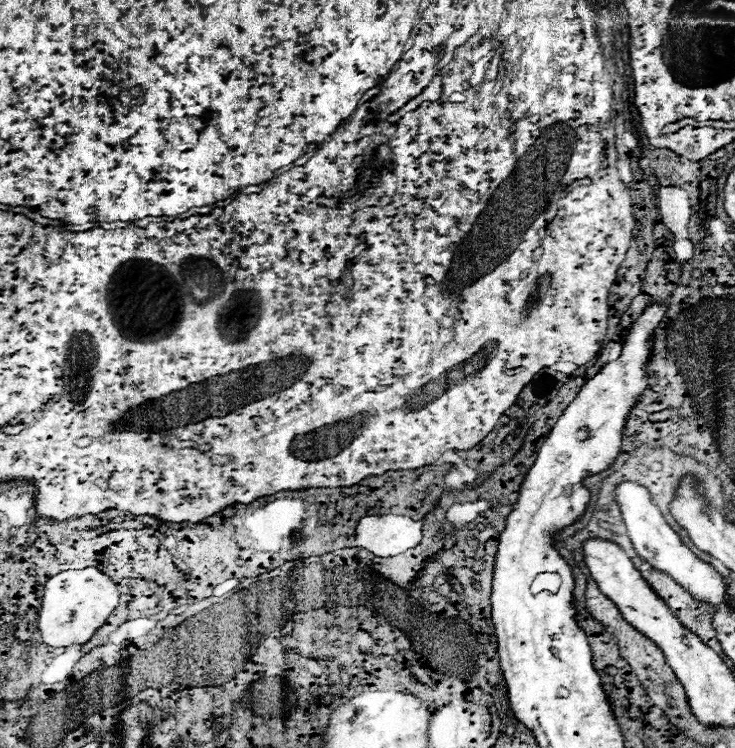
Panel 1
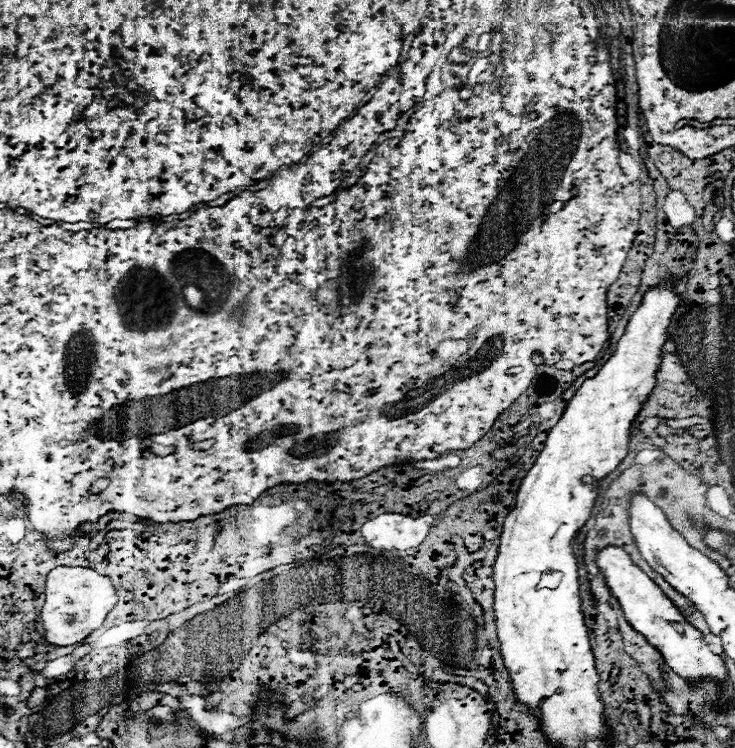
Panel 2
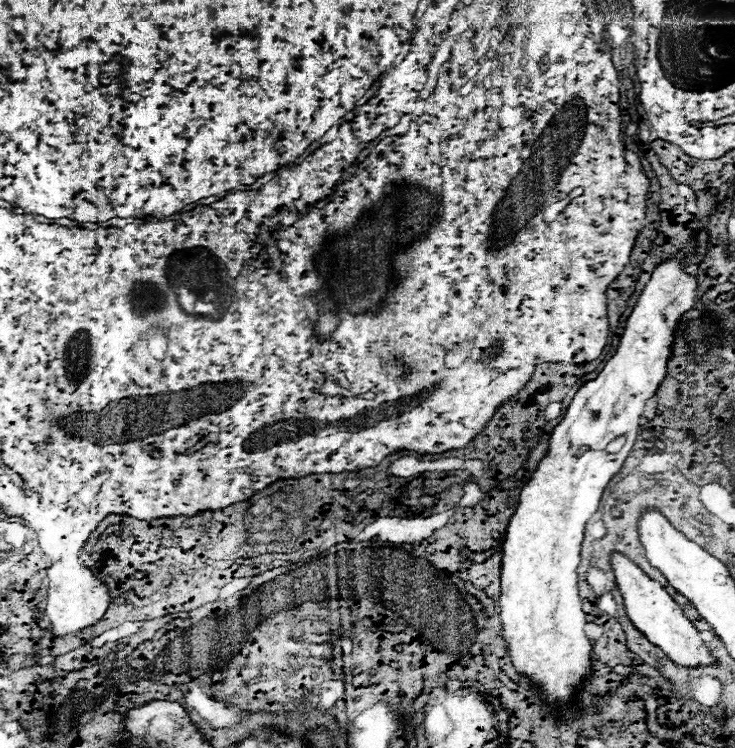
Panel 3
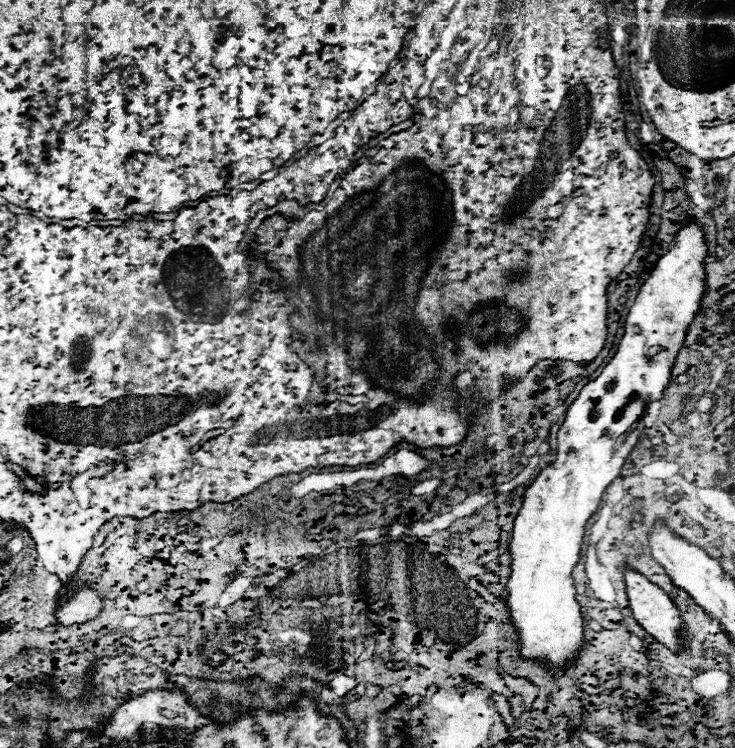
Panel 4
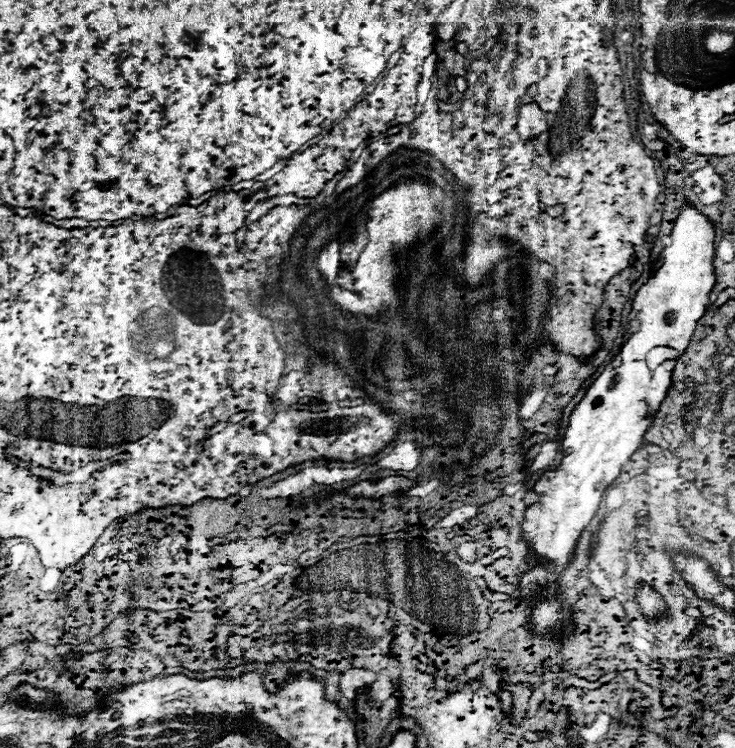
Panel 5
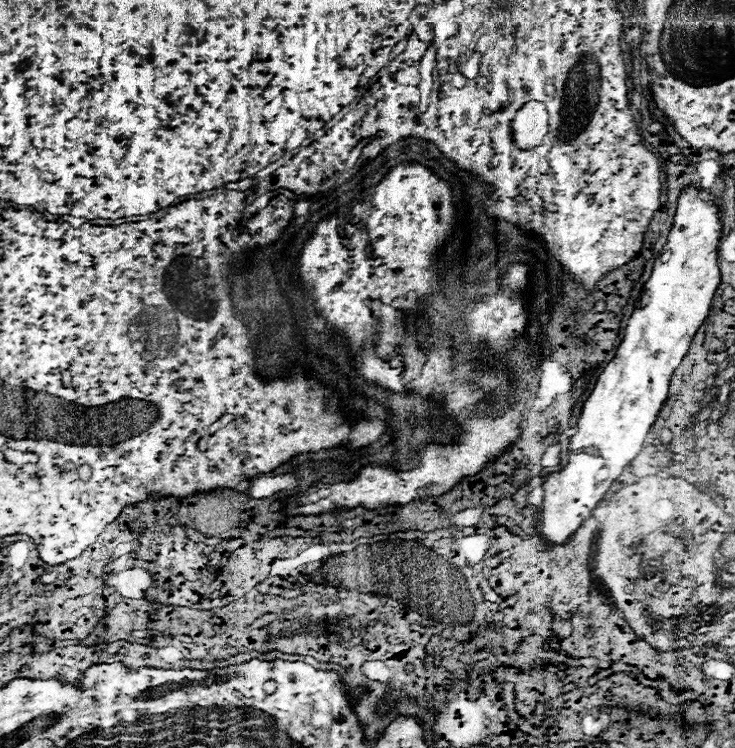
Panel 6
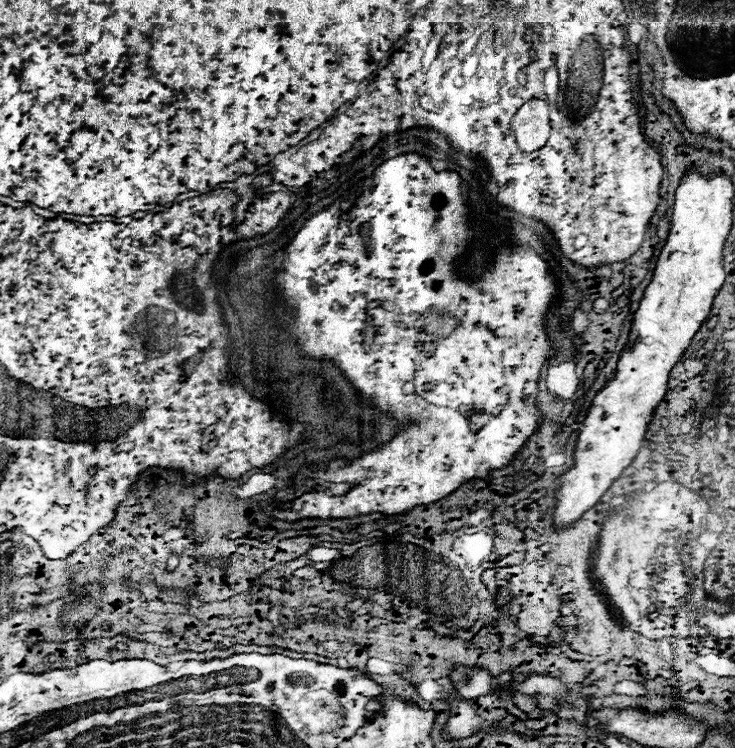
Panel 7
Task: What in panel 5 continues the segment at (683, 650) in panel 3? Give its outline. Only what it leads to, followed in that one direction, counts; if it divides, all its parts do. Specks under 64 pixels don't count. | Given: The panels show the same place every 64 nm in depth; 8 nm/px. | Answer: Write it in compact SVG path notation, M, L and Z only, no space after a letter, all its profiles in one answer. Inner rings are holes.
M644 586L638 592L638 604L642 606L644 614L648 614L648 616L662 616L664 610L666 610L666 604L664 604L662 596L656 594L654 590L650 590L648 586Z

